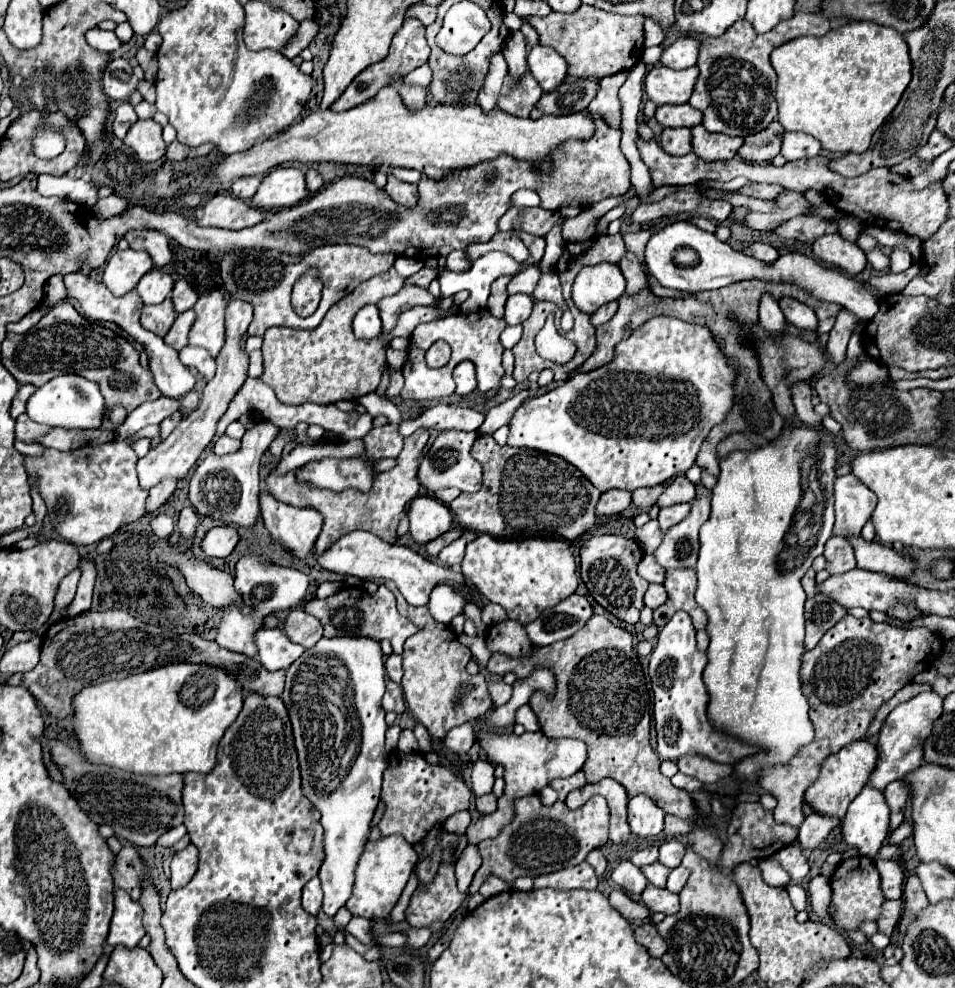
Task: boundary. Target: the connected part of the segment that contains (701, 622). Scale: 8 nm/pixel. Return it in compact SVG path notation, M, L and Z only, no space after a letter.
M667 570L663 586L667 590L669 598L667 598L667 602L663 606L659 606L653 612L653 624L657 628L663 628L677 610L685 610L693 618L695 630L705 628L707 616L701 612L701 608L697 606L697 602L693 598L695 588L697 588L695 570Z

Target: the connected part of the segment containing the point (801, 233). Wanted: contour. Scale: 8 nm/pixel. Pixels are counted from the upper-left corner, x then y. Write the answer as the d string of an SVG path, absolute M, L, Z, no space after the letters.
M795 216L791 220L785 220L783 224L779 224L775 230L773 230L777 236L781 238L797 238L797 240L815 240L823 234L829 234L829 232L837 232L837 226L829 220L821 220L817 216Z

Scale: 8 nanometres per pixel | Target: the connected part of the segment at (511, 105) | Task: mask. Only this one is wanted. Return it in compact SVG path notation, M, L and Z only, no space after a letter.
M525 74L519 80L517 88L511 88L509 92L503 94L503 98L499 98L499 108L503 112L527 118L531 114L531 110L535 108L535 104L539 102L541 94L543 92L541 92L541 86L537 84L537 80L531 74Z

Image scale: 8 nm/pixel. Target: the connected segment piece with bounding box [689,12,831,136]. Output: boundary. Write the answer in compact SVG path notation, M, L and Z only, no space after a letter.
M797 12L793 18L779 22L773 30L765 34L755 34L747 20L739 20L723 36L695 36L703 40L703 50L697 62L701 74L689 104L703 112L703 126L709 132L721 132L729 136L749 136L765 130L777 118L777 74L769 62L771 52L793 38L823 36L829 30L831 24L821 14Z

